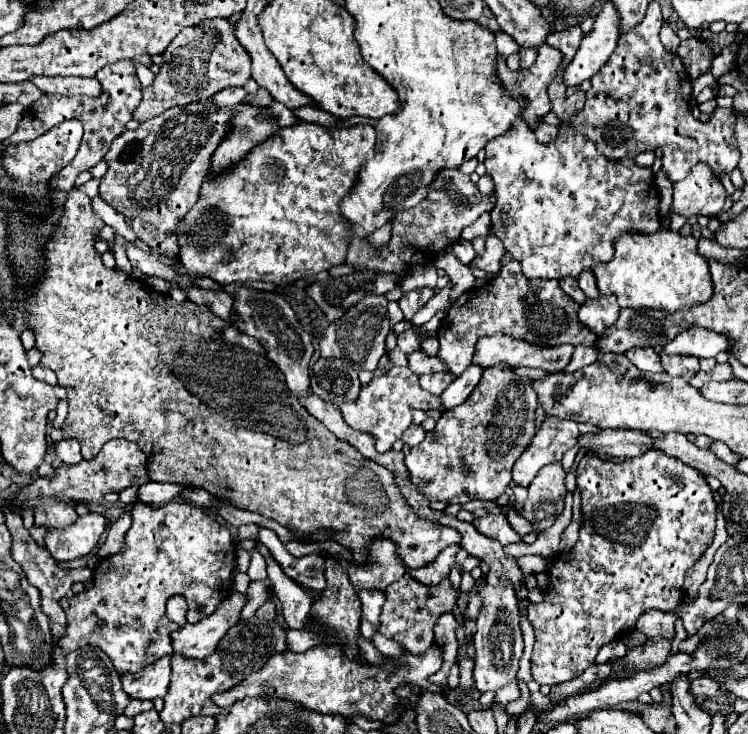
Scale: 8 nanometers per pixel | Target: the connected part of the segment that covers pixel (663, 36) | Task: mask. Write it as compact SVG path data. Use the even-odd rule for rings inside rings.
M665 22L660 30L660 40L664 47L675 53L681 43L681 39L676 32L670 27L669 23Z

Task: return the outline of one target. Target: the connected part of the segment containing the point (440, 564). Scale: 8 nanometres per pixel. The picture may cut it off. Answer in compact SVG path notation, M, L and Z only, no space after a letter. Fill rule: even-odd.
M448 545L448 547L436 557L436 561L428 563L426 567L420 567L420 569L412 571L410 575L412 575L416 581L424 583L424 585L436 585L438 581L442 581L442 579L448 577L450 567L454 565L454 555L456 555L458 549L460 549L458 545Z

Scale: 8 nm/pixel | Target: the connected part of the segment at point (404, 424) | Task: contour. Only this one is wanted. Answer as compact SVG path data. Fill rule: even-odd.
M392 367L390 373L386 373L382 379L372 379L370 385L362 387L360 399L356 403L344 403L338 409L352 429L366 431L376 437L378 451L388 451L412 423L412 409L442 409L442 403L440 397L420 387L418 375L414 371L408 367Z

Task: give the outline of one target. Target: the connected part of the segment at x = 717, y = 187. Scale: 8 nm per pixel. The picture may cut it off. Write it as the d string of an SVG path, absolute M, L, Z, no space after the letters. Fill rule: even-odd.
M704 163L692 167L686 179L674 183L672 211L676 211L682 217L690 215L714 217L724 209L724 203L726 189Z

